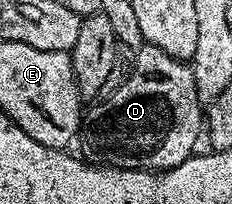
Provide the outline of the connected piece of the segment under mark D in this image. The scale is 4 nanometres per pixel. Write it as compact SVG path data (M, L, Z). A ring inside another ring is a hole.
M144 43L134 54L135 61L130 74L120 88L107 99L96 102L96 107L84 114L77 136L78 150L84 160L95 160L108 167L124 167L134 171L167 171L190 159L198 148L195 146L199 139L201 143L205 131L205 107L199 101L190 62L169 57L169 53L157 49L157 45L152 43Z

